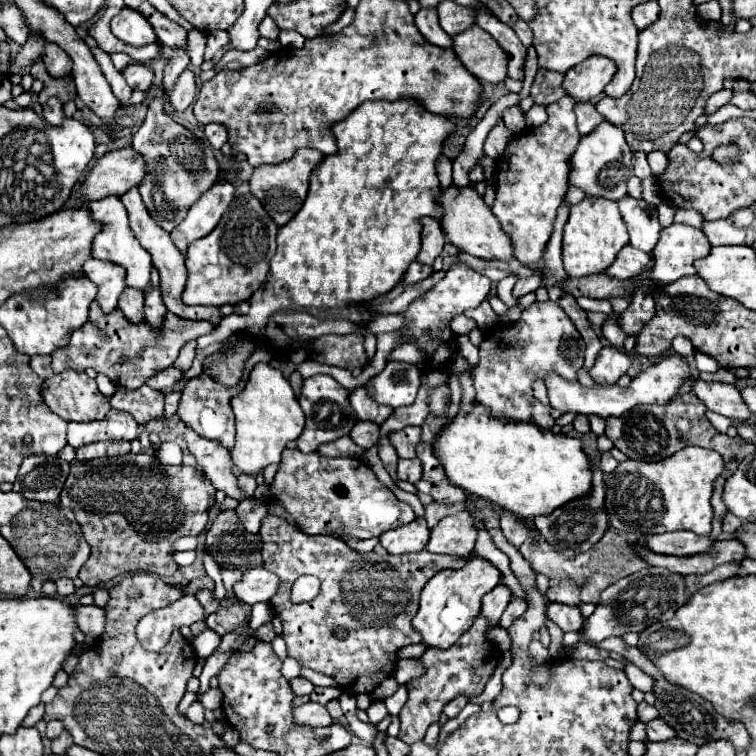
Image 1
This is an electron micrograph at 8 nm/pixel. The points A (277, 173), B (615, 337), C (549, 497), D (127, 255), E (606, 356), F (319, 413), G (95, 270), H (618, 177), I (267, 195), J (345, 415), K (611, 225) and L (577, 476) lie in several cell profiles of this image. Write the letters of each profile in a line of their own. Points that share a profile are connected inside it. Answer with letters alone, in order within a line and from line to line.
A I
B
C L
D
E
F J
G
H
K

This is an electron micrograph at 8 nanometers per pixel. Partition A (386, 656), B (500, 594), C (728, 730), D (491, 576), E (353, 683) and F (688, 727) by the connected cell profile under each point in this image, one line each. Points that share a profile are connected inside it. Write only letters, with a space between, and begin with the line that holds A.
A E
B
C F
D

